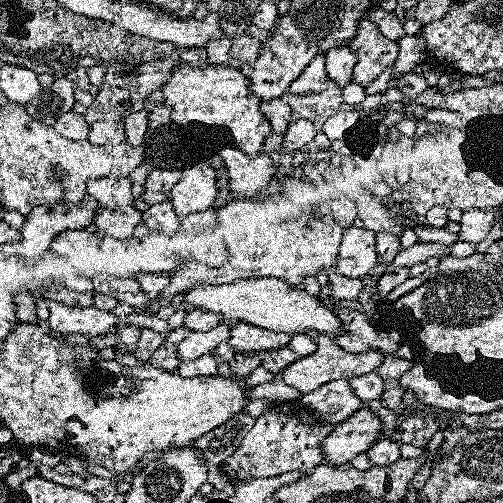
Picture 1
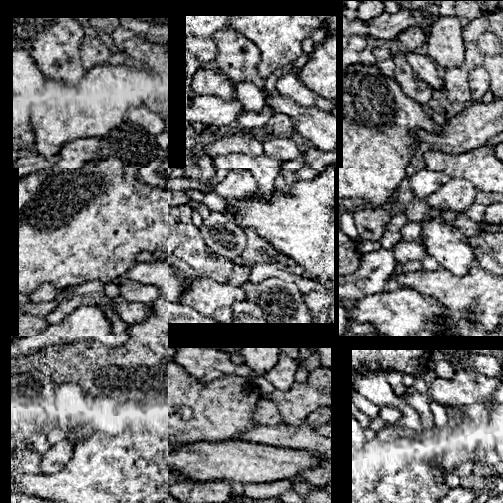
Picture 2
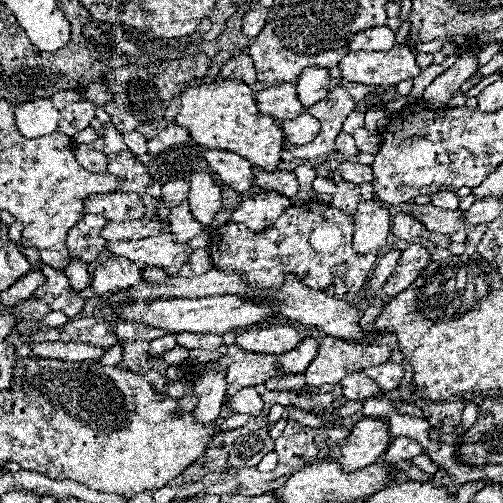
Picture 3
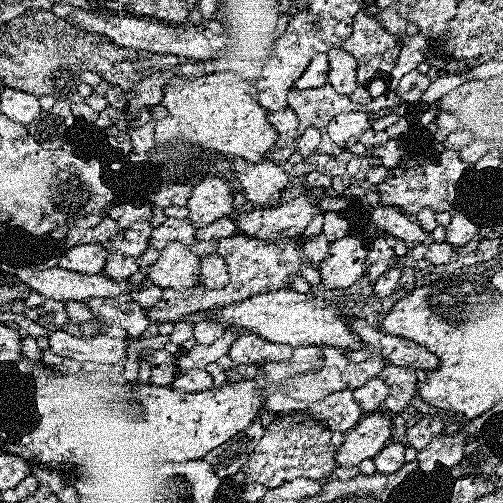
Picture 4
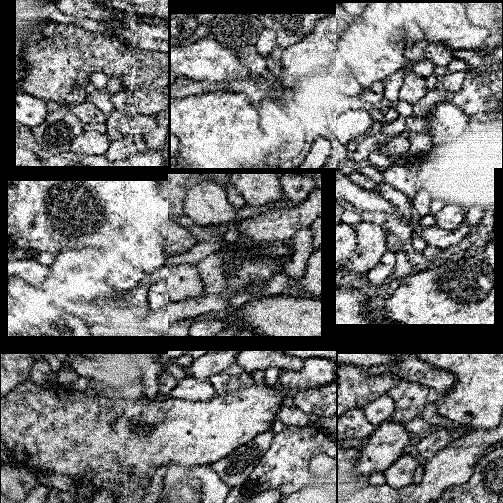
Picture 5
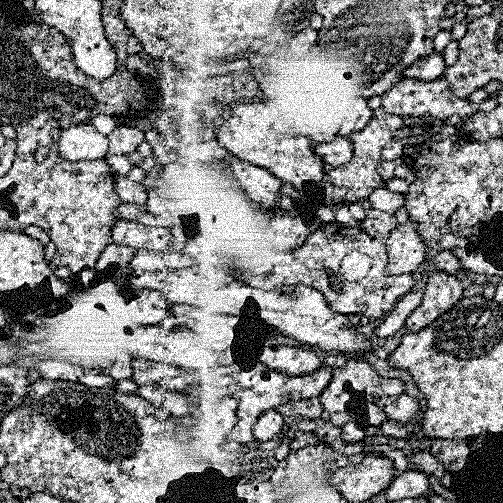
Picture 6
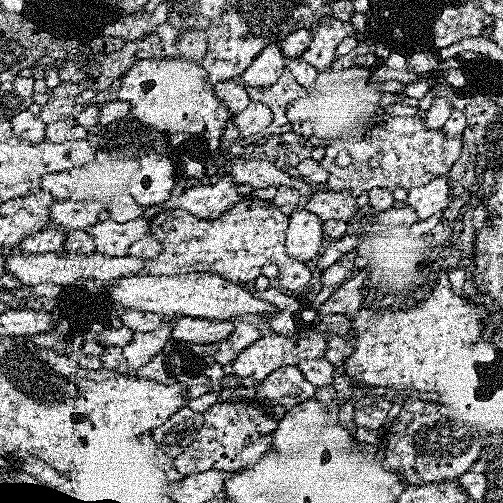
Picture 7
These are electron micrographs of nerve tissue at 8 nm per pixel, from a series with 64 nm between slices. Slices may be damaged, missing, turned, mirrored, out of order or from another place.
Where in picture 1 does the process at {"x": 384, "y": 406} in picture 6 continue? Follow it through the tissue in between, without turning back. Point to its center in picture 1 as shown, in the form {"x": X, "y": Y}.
{"x": 370, "y": 387}

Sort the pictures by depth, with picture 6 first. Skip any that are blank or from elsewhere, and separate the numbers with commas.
6, 3, 2, 7, 1, 4, 5

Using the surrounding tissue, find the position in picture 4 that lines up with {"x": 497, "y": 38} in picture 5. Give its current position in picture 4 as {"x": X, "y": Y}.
{"x": 493, "y": 40}

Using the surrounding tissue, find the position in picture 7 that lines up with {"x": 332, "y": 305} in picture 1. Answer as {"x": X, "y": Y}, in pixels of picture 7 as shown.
{"x": 279, "y": 294}

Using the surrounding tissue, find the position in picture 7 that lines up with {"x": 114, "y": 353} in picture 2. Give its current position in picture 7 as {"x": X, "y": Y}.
{"x": 3, "y": 23}

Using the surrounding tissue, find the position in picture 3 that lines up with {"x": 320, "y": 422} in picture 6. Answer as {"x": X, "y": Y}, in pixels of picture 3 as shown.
{"x": 305, "y": 396}

